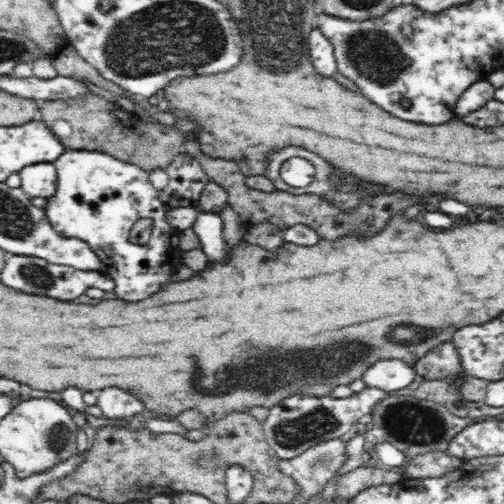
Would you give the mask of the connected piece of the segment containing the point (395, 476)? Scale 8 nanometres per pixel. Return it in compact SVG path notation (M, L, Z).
M357 467L337 479L335 498L354 498L369 486L394 484L402 480L402 473L374 467Z

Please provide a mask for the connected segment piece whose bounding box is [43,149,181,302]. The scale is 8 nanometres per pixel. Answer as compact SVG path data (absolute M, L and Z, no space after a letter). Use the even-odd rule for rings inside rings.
M66 149L53 166L58 176L58 188L54 196L48 199L43 210L48 217L48 223L65 239L77 238L90 245L90 249L102 259L104 272L116 284L116 296L128 302L144 300L168 284L176 268L170 266L172 254L178 247L181 231L171 227L167 222L168 208L160 201L159 191L150 183L149 174L133 163L116 159L113 155L101 151L69 150ZM148 218L153 221L153 236L146 244L134 244L129 236L138 220Z

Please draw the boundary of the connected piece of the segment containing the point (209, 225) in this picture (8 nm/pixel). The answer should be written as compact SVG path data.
M200 212L194 226L201 248L209 260L221 260L225 254L226 241L222 234L224 224L218 213Z

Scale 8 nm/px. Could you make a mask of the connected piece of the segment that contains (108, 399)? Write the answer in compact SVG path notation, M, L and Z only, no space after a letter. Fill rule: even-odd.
M118 388L102 390L97 405L106 419L126 419L146 409L136 396Z

